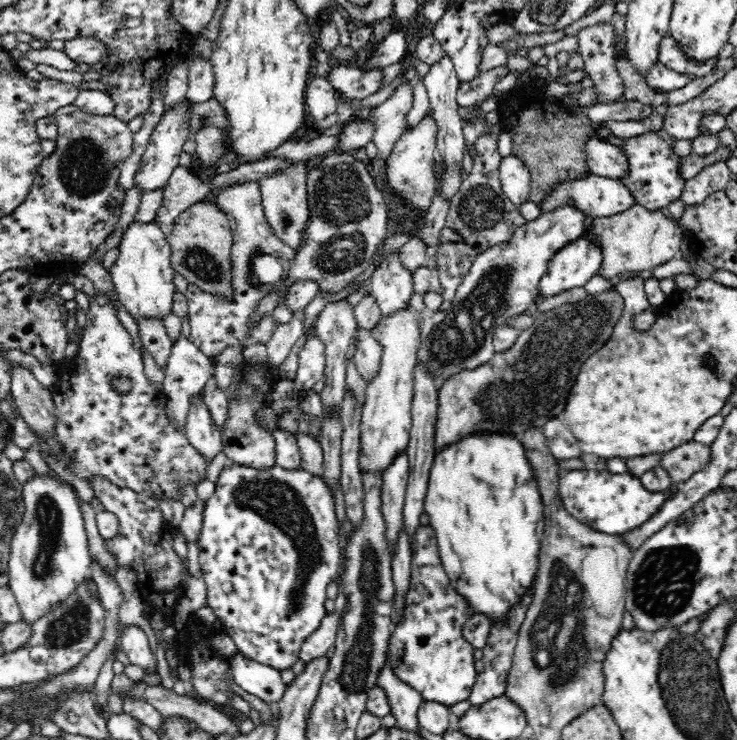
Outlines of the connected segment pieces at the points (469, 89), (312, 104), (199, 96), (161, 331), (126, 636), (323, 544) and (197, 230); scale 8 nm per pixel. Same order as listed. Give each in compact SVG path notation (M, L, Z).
M494 67L488 71L481 72L476 78L462 81L456 90L456 103L459 106L472 106L482 103L492 92L494 84L500 82L509 73L508 67Z
M314 77L306 87L305 103L317 123L319 120L336 112L337 99L334 97L336 90L328 79Z
M191 58L188 73L188 88L185 98L193 102L204 102L213 97L215 78L213 66L205 58Z
M138 318L136 320L143 348L145 348L162 369L166 368L170 352L172 352L172 340L168 337L166 329L159 318Z
M124 626L121 635L122 649L128 661L139 666L144 673L157 672L157 658L152 652L146 634L138 626Z
M233 462L232 465L222 468L213 495L205 501L203 523L200 536L197 538L199 563L202 570L204 582L207 588L207 606L213 608L214 614L222 623L222 631L228 635L238 652L262 665L274 668L279 672L291 669L299 660L299 651L304 641L320 626L322 618L328 614L324 609L326 598L326 586L336 579L338 564L340 563L340 526L336 519L336 506L332 488L325 483L325 480L318 474L306 472L304 468L286 470L277 464L258 470L251 466L240 466Z
M211 199L197 202L184 210L175 221L167 241L171 250L171 265L176 274L182 274L188 283L199 287L206 294L230 298L232 289L231 254L232 227Z

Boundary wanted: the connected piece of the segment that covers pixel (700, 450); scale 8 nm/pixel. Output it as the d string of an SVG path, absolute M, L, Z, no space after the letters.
M686 442L660 460L660 466L671 476L673 482L682 484L710 462L710 447L699 442Z

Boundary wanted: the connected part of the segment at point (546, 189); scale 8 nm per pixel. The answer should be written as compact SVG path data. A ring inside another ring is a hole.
M530 78L525 87L499 97L501 126L512 138L512 155L526 163L531 175L529 199L540 203L559 183L568 183L588 175L586 140L594 134L595 124L587 113L574 115L563 103L547 94L546 83ZM535 83L535 87L533 84ZM536 83L540 86L536 86ZM530 85L530 89L527 86Z

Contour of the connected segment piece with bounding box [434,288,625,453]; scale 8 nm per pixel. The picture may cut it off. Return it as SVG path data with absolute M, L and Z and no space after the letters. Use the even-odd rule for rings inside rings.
M612 288L597 296L588 295L578 303L565 303L548 312L537 314L532 326L521 330L516 342L509 349L495 352L486 364L480 364L472 370L460 371L446 379L437 392L435 452L438 453L446 444L454 444L456 440L462 440L462 436L473 433L498 433L519 437L526 430L541 429L550 419L556 418L564 410L566 398L574 384L574 376L580 372L582 362L610 340L611 334L620 323L624 307L625 302L618 288Z

